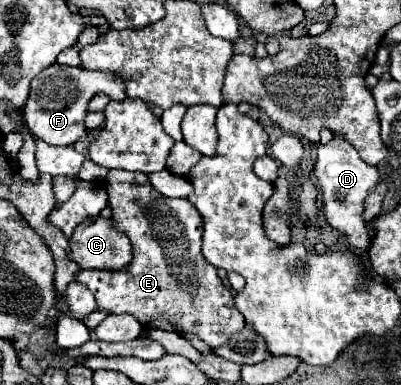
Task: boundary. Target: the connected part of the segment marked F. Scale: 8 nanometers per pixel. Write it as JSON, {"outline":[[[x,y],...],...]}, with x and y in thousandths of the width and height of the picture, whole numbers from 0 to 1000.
{"outline":[[[127,166],[102,192],[92,192],[77,208],[77,234],[72,255],[62,265],[57,296],[62,296],[62,322],[72,343],[82,343],[92,358],[112,364],[127,379],[182,379],[202,358],[217,353],[217,327],[212,327],[212,296],[217,296],[217,270],[222,260],[262,239],[277,255],[312,255],[312,208],[292,187],[227,187],[202,171],[152,171],[152,166]]]}

